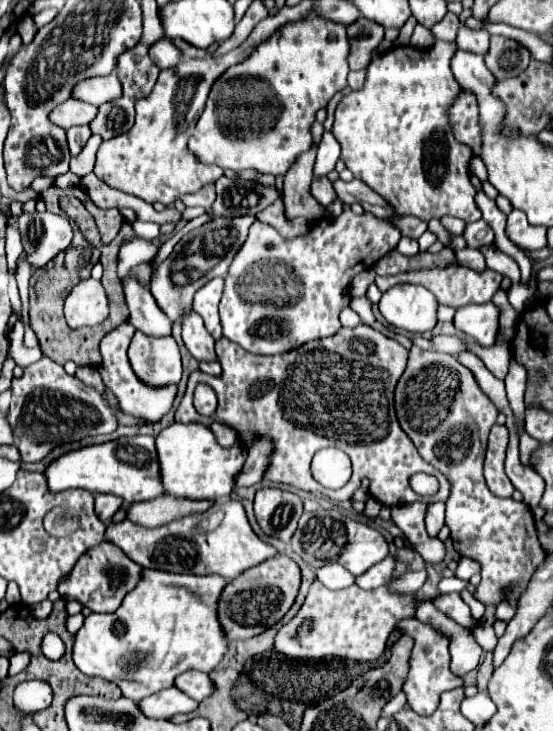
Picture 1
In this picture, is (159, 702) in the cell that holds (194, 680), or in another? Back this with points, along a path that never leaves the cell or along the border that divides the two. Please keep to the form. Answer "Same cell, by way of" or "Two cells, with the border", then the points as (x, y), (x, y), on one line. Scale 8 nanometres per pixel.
Two cells, with the border (175, 686), (177, 686), (181, 691), (183, 691), (183, 693), (186, 693), (188, 696), (191, 696), (193, 699), (195, 699), (195, 701), (199, 702)

